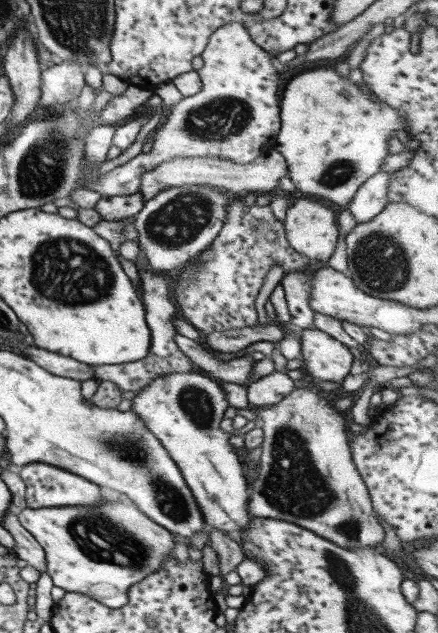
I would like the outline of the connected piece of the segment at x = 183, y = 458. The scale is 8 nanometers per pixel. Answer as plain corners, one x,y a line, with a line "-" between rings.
172,372
168,375
156,376
137,392
132,399
132,411
145,423
145,426
158,438
158,441
167,449
170,457
176,462
180,473
194,494
194,499
200,506
205,519
207,530
222,531
230,535
236,543
241,545
240,531
247,528
249,515
247,503
251,479
246,474
246,468
241,461
240,451
228,443
230,433
220,428
224,412
229,407
227,395
220,384
212,377
204,376
200,372

